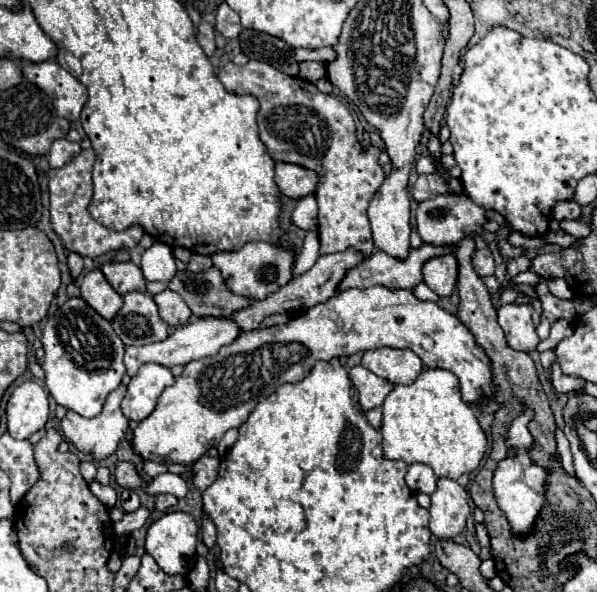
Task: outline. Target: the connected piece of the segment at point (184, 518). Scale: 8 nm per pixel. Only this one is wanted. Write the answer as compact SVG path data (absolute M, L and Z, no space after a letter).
M170 512L158 518L146 534L146 552L166 574L186 574L188 560L196 554L198 528L186 512Z

